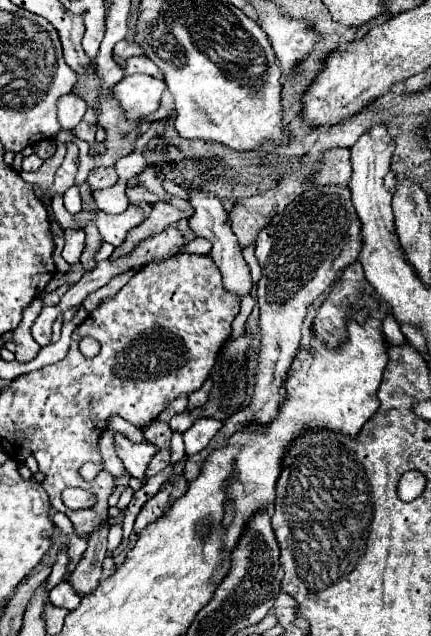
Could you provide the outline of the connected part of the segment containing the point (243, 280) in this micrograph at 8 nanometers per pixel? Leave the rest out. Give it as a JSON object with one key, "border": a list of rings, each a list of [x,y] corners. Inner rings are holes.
{"border":[[[189,190],[191,192],[191,206],[195,208],[195,214],[193,218],[189,220],[189,226],[191,230],[197,234],[197,236],[203,236],[205,240],[209,240],[213,244],[211,248],[211,258],[215,260],[217,268],[221,270],[221,276],[223,276],[223,288],[231,294],[235,294],[239,300],[247,294],[251,294],[251,288],[253,288],[253,282],[251,282],[251,276],[249,276],[249,268],[241,256],[241,248],[239,244],[235,244],[235,236],[231,232],[231,228],[227,228],[227,210],[225,206],[211,194],[207,192],[201,192],[201,190]]]}

